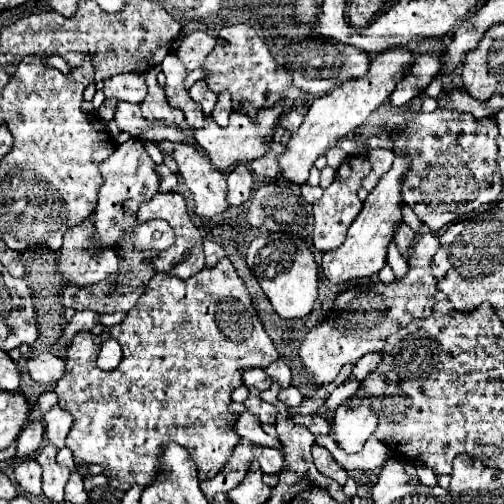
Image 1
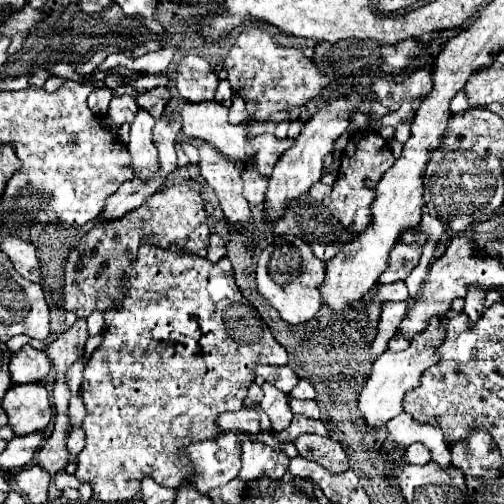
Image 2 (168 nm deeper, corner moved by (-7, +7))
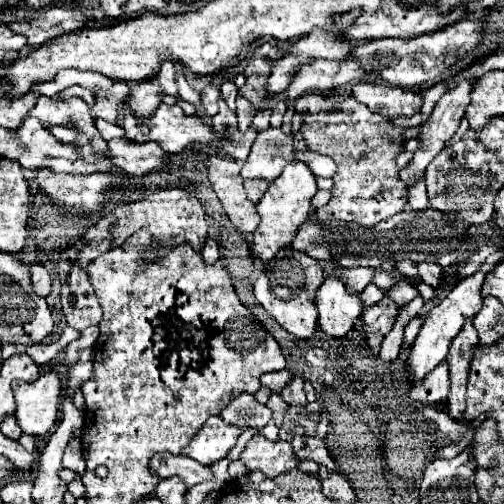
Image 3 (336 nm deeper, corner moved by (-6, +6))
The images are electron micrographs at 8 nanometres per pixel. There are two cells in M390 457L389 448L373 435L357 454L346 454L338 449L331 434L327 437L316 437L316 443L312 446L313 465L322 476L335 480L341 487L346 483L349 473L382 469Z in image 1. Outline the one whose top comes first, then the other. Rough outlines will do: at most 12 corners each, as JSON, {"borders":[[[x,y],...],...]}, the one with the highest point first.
{"borders":[[[331,434],[316,437],[333,459],[350,473],[382,469],[389,448],[373,435],[363,450],[346,454]],[[312,446],[312,461],[322,476],[344,486],[350,472],[324,446]]]}

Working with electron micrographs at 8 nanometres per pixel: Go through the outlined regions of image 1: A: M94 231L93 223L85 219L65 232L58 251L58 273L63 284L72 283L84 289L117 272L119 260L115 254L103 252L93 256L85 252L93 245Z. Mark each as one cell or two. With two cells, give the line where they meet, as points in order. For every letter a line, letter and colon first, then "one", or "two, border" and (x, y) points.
A: one

